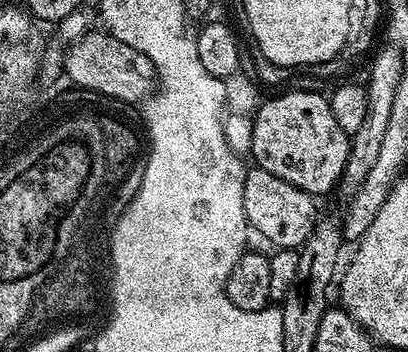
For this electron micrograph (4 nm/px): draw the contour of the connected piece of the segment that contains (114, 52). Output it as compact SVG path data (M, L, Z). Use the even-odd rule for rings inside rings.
M103 29L98 30L88 30L85 35L66 48L67 56L61 59L61 67L66 78L68 75L75 82L72 84L76 88L96 91L119 99L123 103L142 104L157 87L153 61L149 61L149 57L145 57L143 51L133 49L133 45L121 41L118 35L110 34Z

